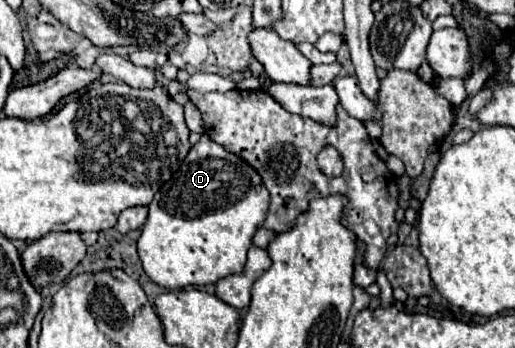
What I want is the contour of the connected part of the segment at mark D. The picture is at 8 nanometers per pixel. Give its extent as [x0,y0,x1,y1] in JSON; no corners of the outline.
[137,133,269,289]

